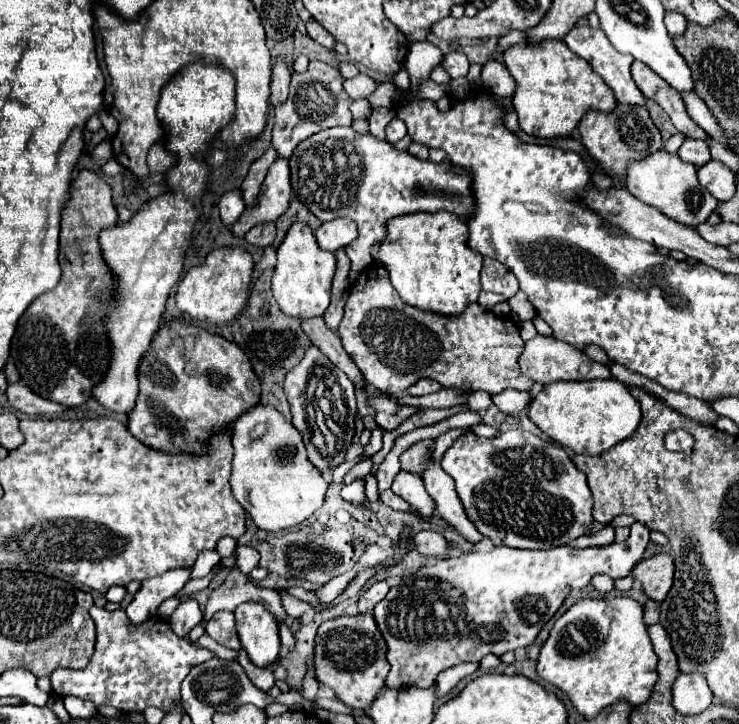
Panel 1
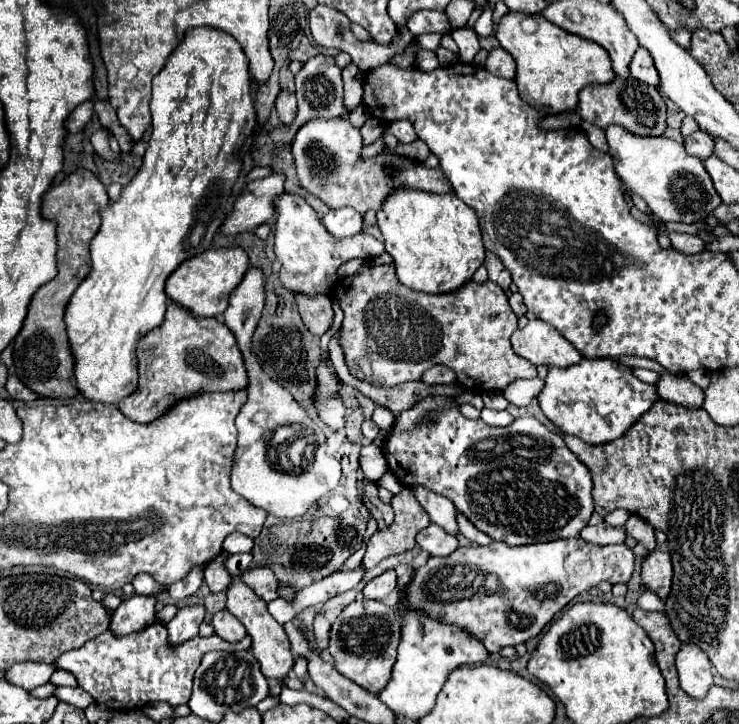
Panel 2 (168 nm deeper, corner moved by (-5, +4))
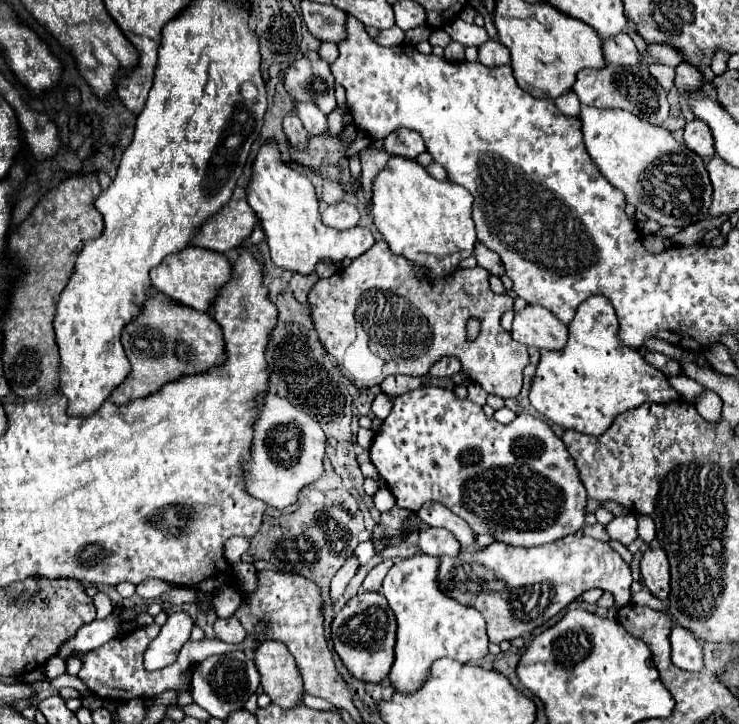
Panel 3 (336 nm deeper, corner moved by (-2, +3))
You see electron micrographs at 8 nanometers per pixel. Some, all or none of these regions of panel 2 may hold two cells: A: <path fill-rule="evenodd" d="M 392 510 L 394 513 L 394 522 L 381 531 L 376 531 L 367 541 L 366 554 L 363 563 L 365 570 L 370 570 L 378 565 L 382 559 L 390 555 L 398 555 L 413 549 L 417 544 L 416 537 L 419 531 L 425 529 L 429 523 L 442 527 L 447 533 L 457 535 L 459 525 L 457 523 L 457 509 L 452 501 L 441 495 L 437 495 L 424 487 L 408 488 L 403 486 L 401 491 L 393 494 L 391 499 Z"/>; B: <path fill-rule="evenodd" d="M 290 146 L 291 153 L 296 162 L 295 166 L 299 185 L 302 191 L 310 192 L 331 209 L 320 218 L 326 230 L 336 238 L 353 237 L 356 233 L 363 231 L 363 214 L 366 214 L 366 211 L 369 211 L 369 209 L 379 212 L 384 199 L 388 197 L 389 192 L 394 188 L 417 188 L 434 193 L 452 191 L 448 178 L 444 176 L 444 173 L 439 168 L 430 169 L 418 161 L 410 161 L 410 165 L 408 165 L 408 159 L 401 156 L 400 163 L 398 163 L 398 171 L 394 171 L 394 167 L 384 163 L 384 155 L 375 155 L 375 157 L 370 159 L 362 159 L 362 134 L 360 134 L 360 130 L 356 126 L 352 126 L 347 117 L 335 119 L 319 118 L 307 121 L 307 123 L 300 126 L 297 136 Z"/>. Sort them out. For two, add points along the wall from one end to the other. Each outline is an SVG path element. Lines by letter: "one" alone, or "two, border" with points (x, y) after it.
A: two, border (412, 489), (415, 498), (429, 517), (430, 522)
B: two, border (331, 210), (350, 206), (362, 214)

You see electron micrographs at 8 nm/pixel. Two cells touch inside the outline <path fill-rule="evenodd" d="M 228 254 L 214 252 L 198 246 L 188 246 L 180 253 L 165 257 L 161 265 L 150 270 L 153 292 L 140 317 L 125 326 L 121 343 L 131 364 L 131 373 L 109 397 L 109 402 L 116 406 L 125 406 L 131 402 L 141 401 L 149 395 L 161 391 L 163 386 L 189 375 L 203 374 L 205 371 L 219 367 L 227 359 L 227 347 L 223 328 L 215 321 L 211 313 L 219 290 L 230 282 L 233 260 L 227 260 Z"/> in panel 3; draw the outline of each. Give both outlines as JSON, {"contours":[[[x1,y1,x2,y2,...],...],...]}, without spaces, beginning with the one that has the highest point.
{"contours":[[[188,246,180,253,165,257,161,265,150,270,152,289,163,293,178,304,184,304,198,312,210,313,219,290,230,282,233,270,233,260,227,260,228,254,214,252,198,246]],[[155,291,151,292,140,317,125,326,121,343,129,358,131,373,109,397,109,402,116,406,141,401,161,391,169,382,203,374,221,366,227,359,223,328,211,312,198,312]]]}

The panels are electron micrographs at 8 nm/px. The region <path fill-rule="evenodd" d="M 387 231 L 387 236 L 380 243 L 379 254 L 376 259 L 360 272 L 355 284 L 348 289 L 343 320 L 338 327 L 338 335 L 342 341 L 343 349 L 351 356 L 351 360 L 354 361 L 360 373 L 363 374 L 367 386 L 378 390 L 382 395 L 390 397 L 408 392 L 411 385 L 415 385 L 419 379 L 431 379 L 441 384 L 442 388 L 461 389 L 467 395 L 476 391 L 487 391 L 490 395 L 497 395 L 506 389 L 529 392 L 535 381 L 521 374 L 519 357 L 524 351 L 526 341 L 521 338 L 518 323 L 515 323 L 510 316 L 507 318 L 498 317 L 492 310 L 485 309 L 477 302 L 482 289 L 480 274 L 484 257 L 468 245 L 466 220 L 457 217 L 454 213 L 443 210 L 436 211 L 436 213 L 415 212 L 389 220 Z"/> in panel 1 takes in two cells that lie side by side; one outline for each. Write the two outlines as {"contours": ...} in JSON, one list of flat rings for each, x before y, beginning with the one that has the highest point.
{"contours":[[[443,210,415,212,389,220,387,231,375,261,389,273,391,284,404,303,420,311,459,317,468,305,478,301,484,257,468,245,466,220]],[[375,260,360,272,355,284,348,289,347,304,338,327,338,335,343,349,363,374,367,386,390,397,408,392,411,385,415,385,419,379,431,379,441,384,442,388,461,389,467,395,476,391,497,395,506,389,529,392,535,384,531,378,521,374,519,357,526,341,521,338,518,323,510,316,498,317,478,302,468,305,468,309,459,317,420,311,401,300,391,284,389,273]]]}

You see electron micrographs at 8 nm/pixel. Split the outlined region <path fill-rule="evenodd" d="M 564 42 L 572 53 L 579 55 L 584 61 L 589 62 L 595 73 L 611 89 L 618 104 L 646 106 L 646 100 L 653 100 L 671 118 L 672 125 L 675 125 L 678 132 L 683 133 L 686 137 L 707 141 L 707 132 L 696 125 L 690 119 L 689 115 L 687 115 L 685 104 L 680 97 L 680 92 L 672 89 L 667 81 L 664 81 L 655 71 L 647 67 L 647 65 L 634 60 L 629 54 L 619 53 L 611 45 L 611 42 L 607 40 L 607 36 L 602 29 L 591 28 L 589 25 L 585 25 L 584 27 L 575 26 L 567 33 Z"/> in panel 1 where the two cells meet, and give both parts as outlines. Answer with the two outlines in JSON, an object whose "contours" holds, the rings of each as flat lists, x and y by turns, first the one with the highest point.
{"contours":[[[589,25,575,26,567,33,564,42,572,53,579,55,584,61,589,62,595,73,601,77,614,94,618,104,631,106,646,106,646,98,637,88,633,76,634,58,629,54,619,53,611,42,607,40,605,32,600,28,591,28]],[[634,60,633,76,637,88,641,90,646,100,653,100,656,105,660,105,660,109,671,118,672,125,675,125,678,132,686,137,707,141,707,132,687,115,680,92,672,89,667,81,640,61]]]}

